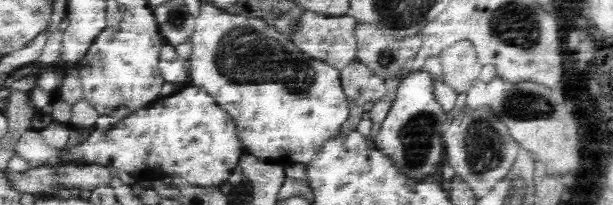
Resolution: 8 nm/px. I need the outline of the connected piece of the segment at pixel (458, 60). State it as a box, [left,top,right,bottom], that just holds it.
[438,41,488,95]

